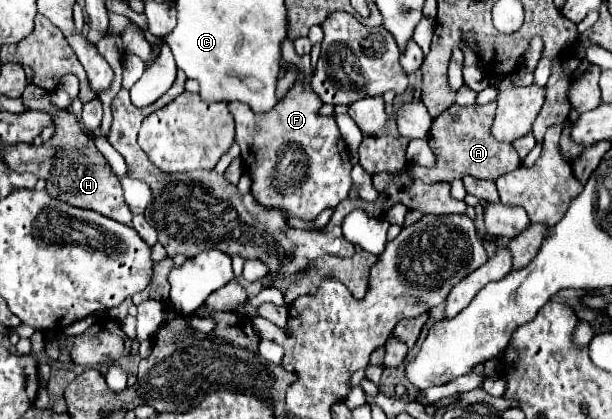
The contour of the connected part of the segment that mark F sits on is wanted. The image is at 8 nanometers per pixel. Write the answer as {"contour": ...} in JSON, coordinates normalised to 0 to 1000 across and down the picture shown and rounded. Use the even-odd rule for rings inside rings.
{"contour":[[[466,95],[459,107],[461,134],[466,146],[482,148],[485,162],[492,162],[498,191],[495,196],[482,196],[469,224],[459,234],[459,243],[446,258],[446,267],[440,272],[413,272],[410,258],[397,243],[377,243],[374,263],[384,282],[387,296],[387,320],[384,320],[384,339],[394,353],[394,320],[413,320],[410,339],[407,339],[407,368],[410,368],[410,391],[407,391],[407,420],[413,430],[410,439],[410,463],[417,468],[417,477],[436,496],[462,496],[472,516],[482,520],[495,520],[495,525],[515,525],[531,496],[547,496],[557,477],[567,473],[570,444],[574,434],[574,382],[570,382],[570,353],[564,344],[564,334],[557,329],[554,301],[547,291],[544,277],[525,277],[521,263],[528,253],[528,243],[521,239],[521,224],[511,220],[508,205],[508,138],[505,134],[489,134],[484,129],[479,98]],[[466,363],[475,363],[475,387],[472,396],[456,406],[459,377]]]}

